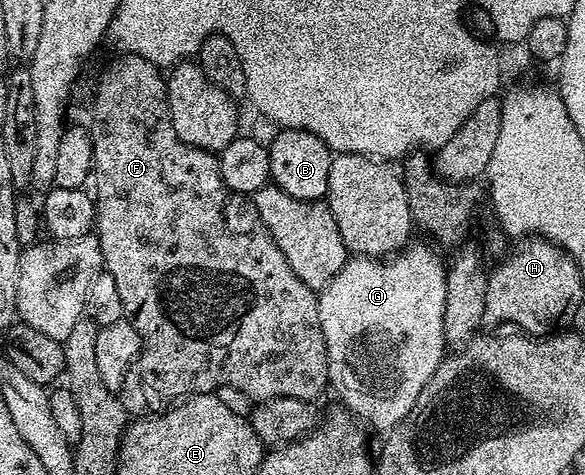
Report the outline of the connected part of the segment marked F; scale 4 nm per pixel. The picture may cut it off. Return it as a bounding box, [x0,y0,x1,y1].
[89,53,328,415]

